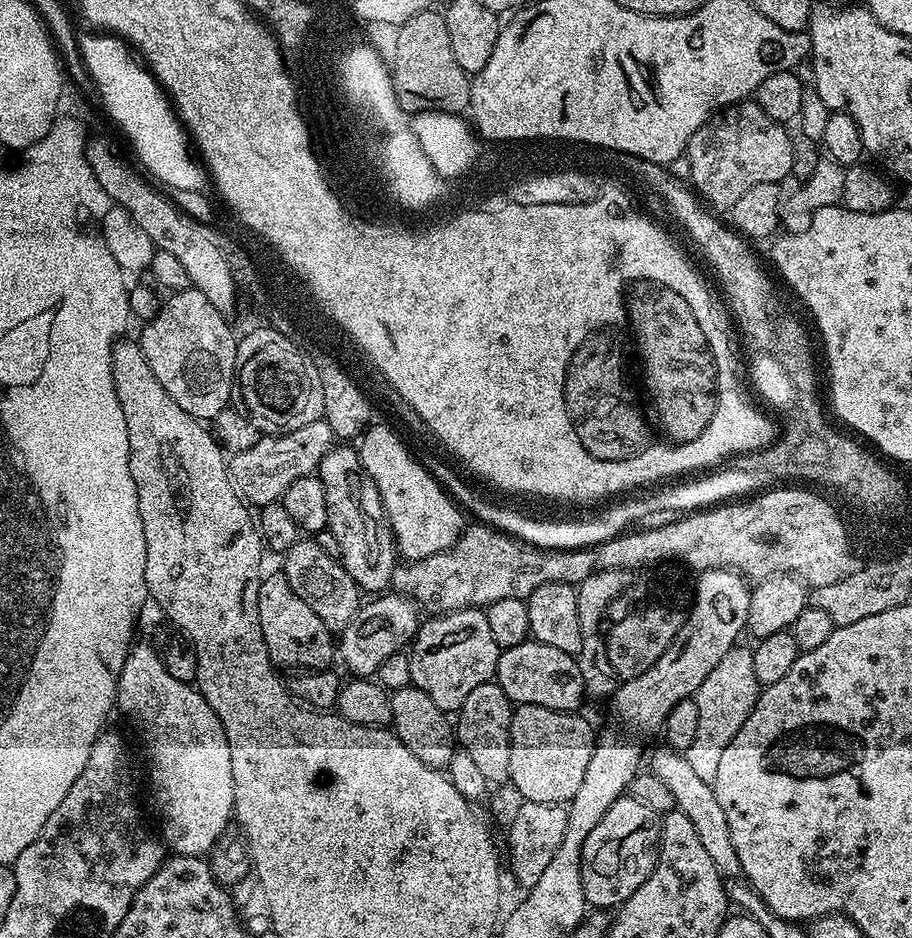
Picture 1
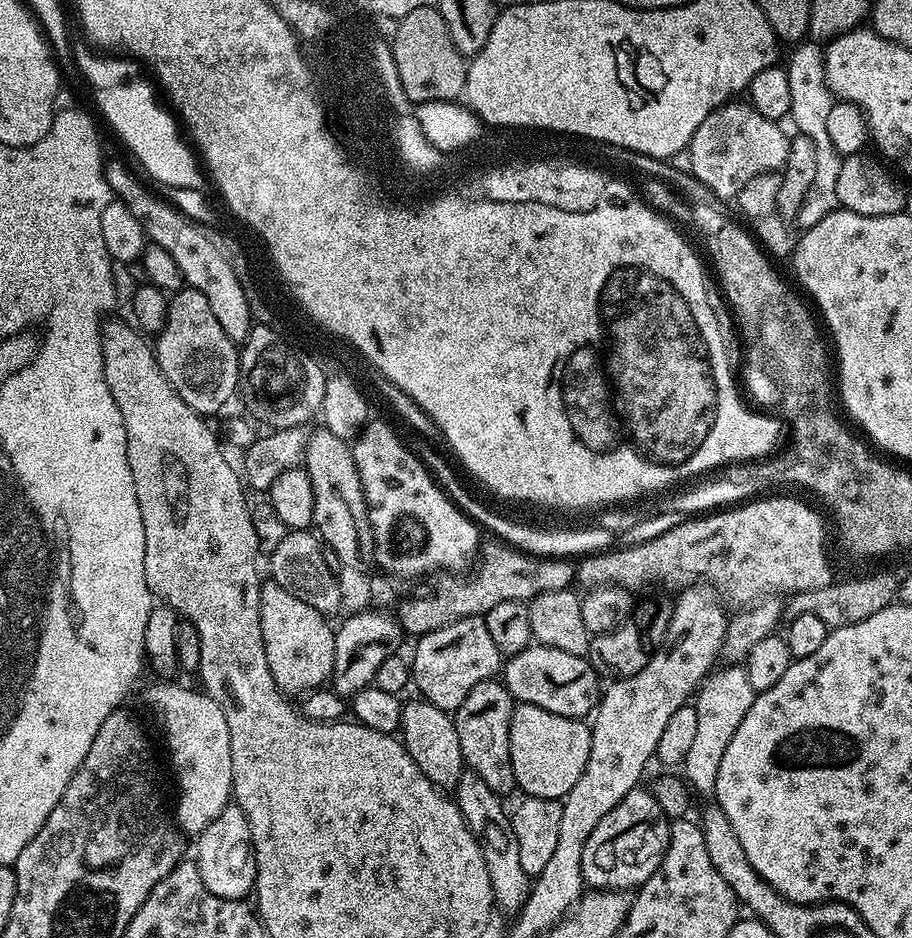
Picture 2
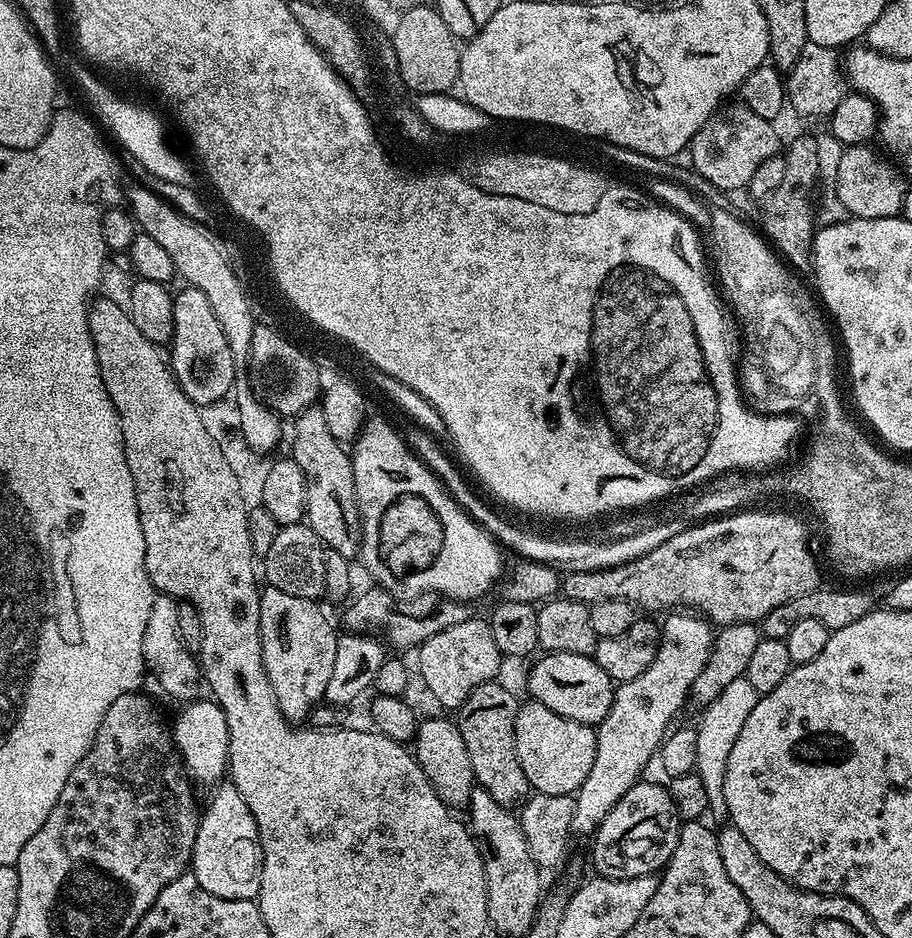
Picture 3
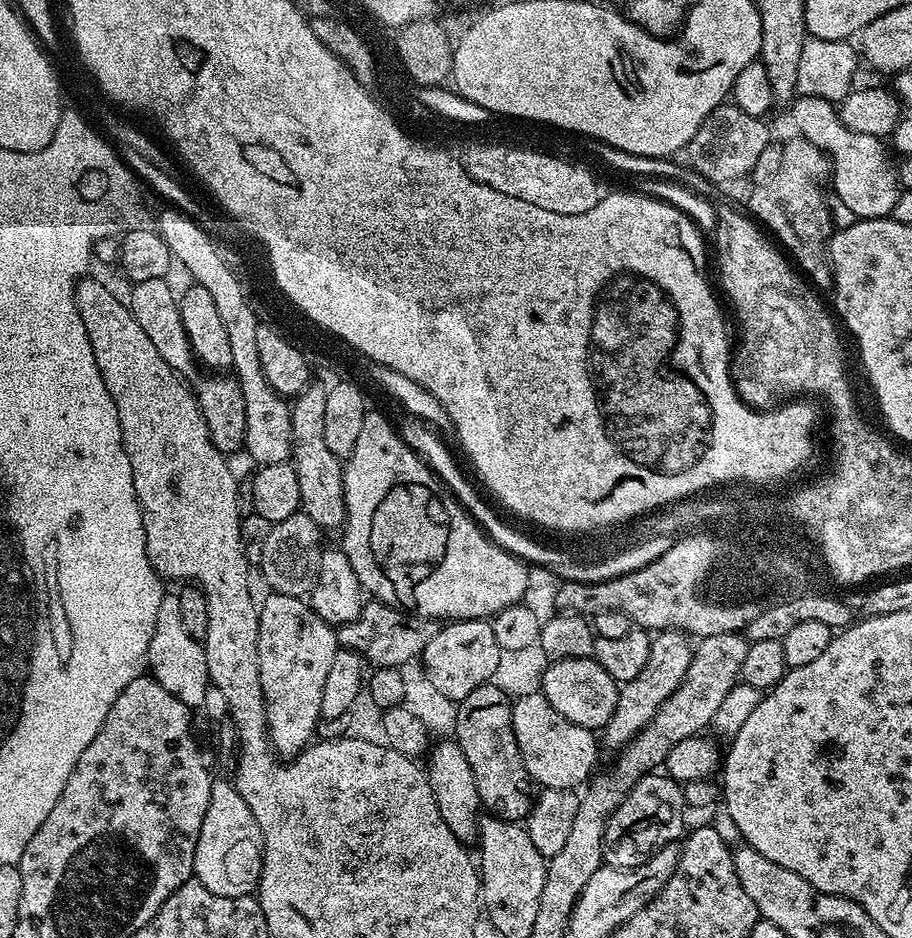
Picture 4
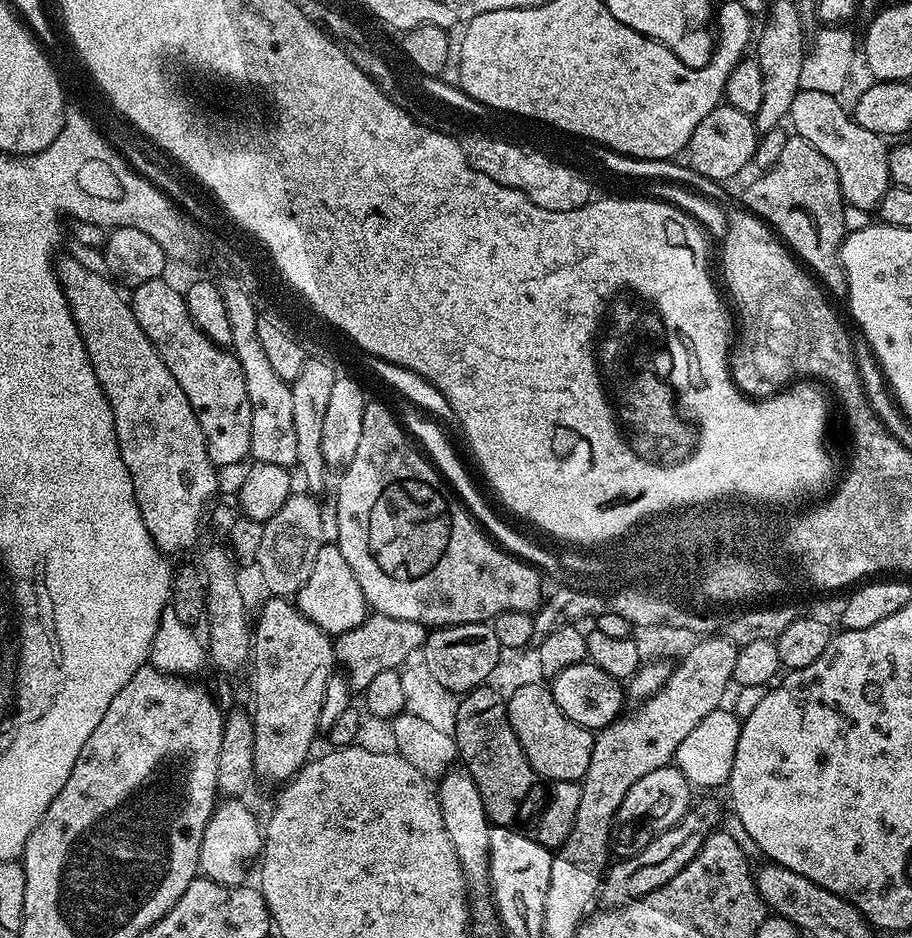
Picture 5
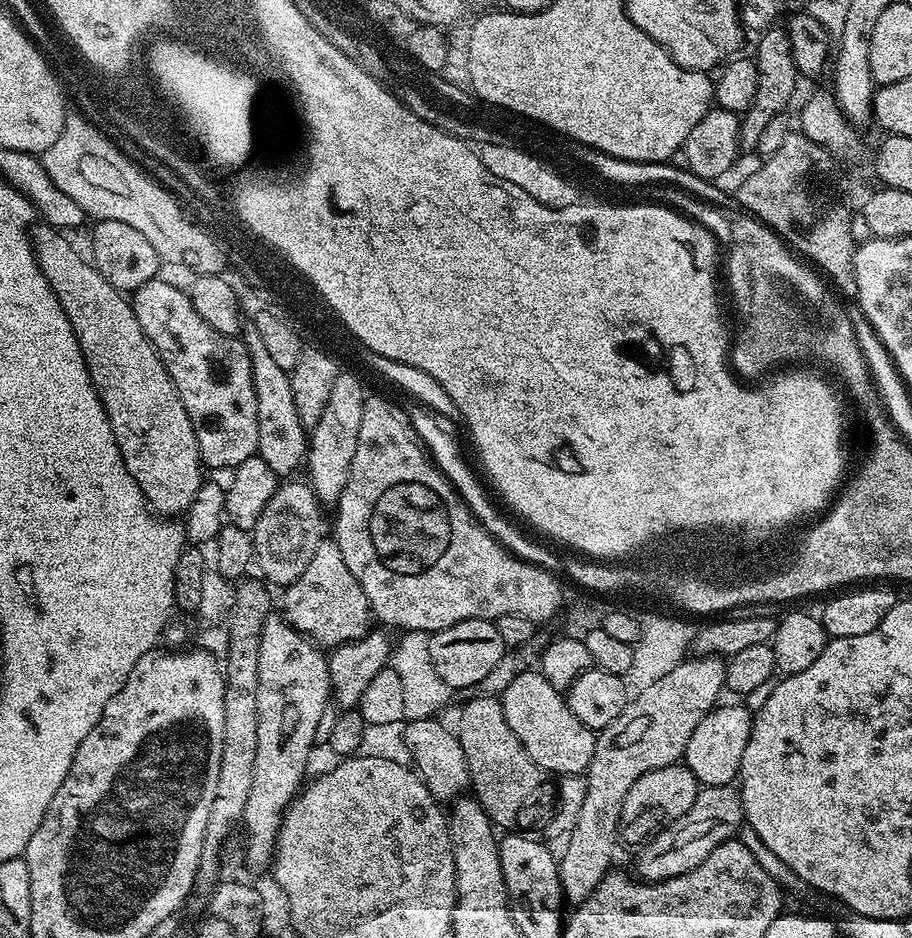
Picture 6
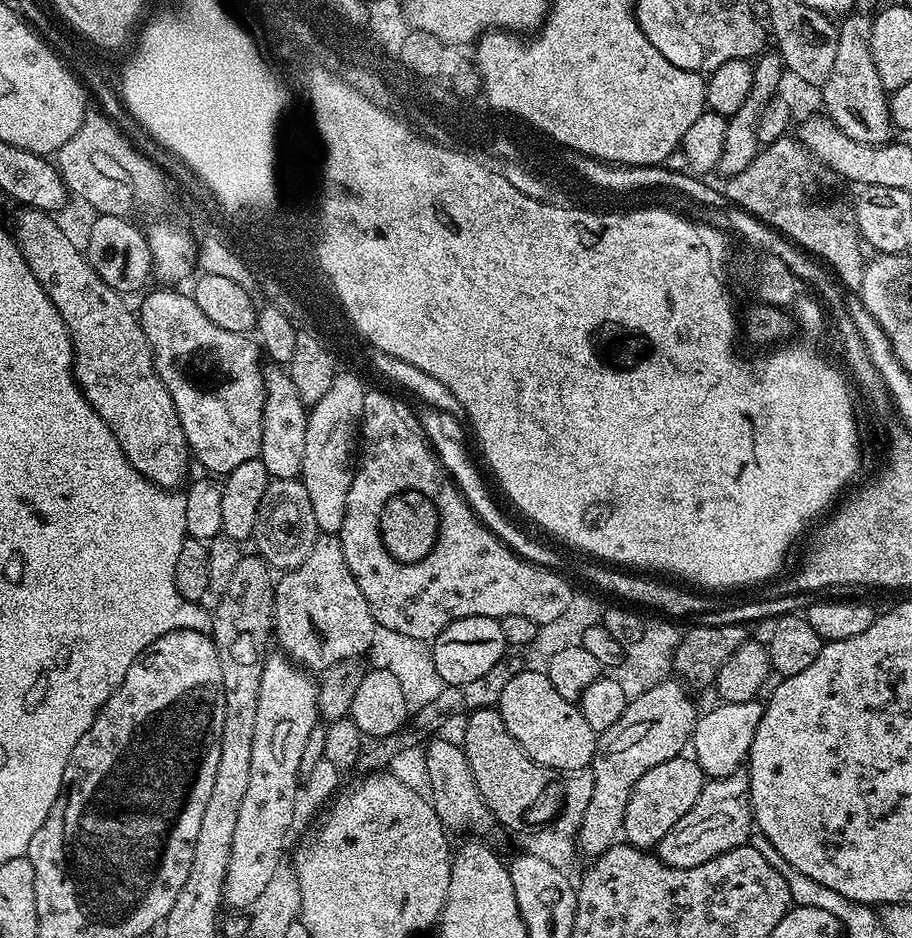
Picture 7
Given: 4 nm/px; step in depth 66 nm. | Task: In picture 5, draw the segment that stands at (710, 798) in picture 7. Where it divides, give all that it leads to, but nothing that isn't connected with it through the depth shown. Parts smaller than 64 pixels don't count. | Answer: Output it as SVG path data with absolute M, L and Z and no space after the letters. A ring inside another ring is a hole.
M708 800L701 808L696 806L689 810L674 827L665 828L663 832L653 835L652 841L629 860L624 860L621 864L613 863L602 877L602 898L604 894L605 905L619 906L630 900L639 900L670 882L674 874L678 874L695 858L704 840L721 823L721 819L722 812L716 809L714 801Z

